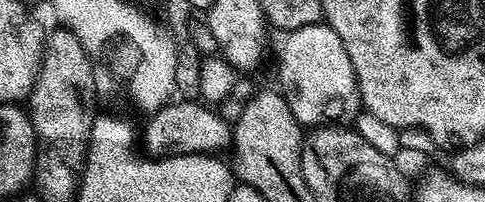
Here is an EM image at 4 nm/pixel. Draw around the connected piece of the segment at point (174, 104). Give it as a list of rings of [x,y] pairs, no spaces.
[[[171,100],[165,106],[153,111],[146,122],[146,131],[141,131],[140,142],[146,145],[145,153],[154,158],[165,158],[176,154],[208,154],[213,155],[215,152],[222,150],[231,145],[232,126],[231,123],[222,119],[215,109],[209,105],[203,104],[198,100]]]

